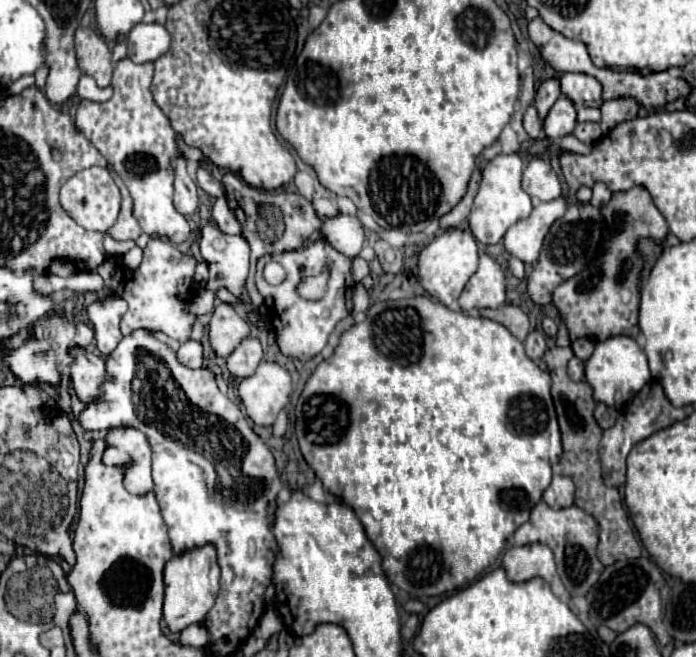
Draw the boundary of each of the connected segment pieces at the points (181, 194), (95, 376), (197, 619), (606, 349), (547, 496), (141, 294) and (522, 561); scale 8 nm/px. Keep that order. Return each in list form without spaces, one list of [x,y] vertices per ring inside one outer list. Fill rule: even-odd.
[[[174,157],[172,159],[172,169],[174,169],[174,207],[188,215],[198,209],[198,193],[196,193],[196,183],[190,179],[186,171],[186,159],[184,157]]]
[[[74,347],[70,353],[74,361],[68,365],[68,371],[74,389],[82,401],[92,403],[94,397],[98,397],[98,385],[102,383],[102,373],[106,371],[104,361],[88,353],[86,349],[78,349],[78,347]]]
[[[212,545],[198,547],[184,555],[174,555],[164,569],[164,621],[170,633],[180,633],[192,623],[202,623],[206,613],[216,601],[218,595],[218,581],[220,581],[220,567],[216,563],[216,551]]]
[[[610,337],[606,341],[596,342],[592,357],[586,361],[586,381],[592,385],[594,399],[600,403],[614,405],[614,395],[618,389],[622,389],[622,399],[628,401],[632,393],[638,393],[650,381],[648,359],[632,337]]]
[[[556,475],[552,477],[550,487],[544,491],[544,501],[552,509],[564,509],[574,505],[574,483],[570,477]]]
[[[150,239],[144,249],[144,259],[140,267],[132,273],[132,277],[122,285],[114,285],[114,293],[122,293],[128,301],[128,311],[122,319],[122,335],[130,335],[136,329],[162,331],[168,337],[184,343],[190,339],[192,325],[196,321],[194,315],[186,311],[186,301],[196,293],[192,285],[196,261],[190,255],[180,253],[166,239]]]
[[[542,543],[510,547],[502,557],[502,567],[512,583],[522,583],[532,577],[542,577],[554,595],[562,595],[562,581],[558,581],[554,555]]]

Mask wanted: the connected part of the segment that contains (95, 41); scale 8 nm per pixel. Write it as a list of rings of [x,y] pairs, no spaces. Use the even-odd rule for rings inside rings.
[[[78,27],[76,33],[76,59],[84,75],[94,77],[100,89],[110,85],[112,79],[112,53],[104,39],[92,27]]]

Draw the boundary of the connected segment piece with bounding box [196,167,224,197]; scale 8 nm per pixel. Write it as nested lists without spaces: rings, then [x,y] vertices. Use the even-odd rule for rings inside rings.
[[[198,167],[198,171],[196,171],[196,183],[198,183],[198,187],[202,187],[206,193],[210,193],[214,197],[222,197],[224,195],[222,183],[218,179],[214,179],[204,167]]]

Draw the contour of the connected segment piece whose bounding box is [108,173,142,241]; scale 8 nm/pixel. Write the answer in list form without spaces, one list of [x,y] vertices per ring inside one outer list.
[[[112,173],[112,177],[116,179],[116,183],[118,183],[118,187],[120,187],[122,207],[120,207],[120,213],[118,213],[116,223],[108,229],[108,235],[110,235],[110,237],[116,237],[116,239],[120,239],[120,241],[124,241],[124,239],[138,239],[140,233],[142,233],[142,229],[140,229],[138,221],[134,221],[132,201],[130,201],[128,189],[126,189],[126,185],[122,183],[122,179],[120,179],[116,173]]]

